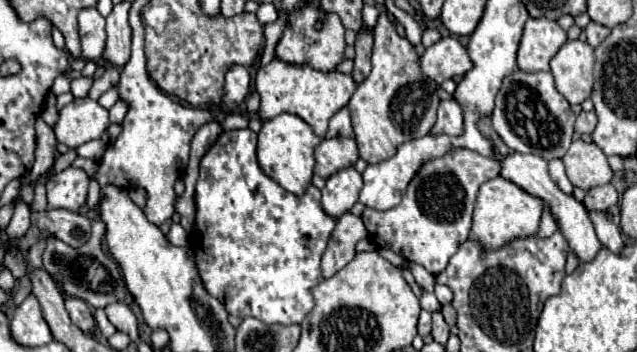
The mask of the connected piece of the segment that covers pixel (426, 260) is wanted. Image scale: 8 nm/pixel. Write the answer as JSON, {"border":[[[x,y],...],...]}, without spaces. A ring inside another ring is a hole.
{"border":[[[489,119],[481,121],[481,131],[495,141],[495,159],[483,157],[469,149],[459,149],[441,159],[427,161],[409,183],[401,205],[389,211],[363,211],[361,217],[369,231],[369,239],[377,247],[391,249],[407,261],[423,265],[433,275],[439,275],[447,267],[459,245],[469,239],[473,203],[481,183],[497,177],[501,169],[497,157],[511,153],[511,149],[497,137],[497,133],[493,133]]]}

